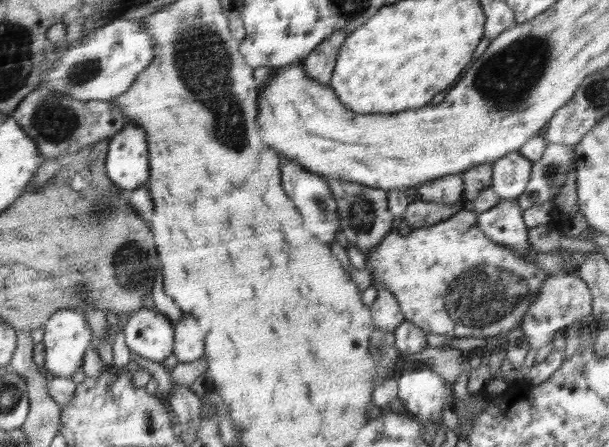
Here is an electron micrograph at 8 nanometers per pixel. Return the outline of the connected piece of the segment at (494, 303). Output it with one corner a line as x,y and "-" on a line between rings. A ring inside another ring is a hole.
468,205
436,225
412,229
409,235
390,231
380,245
366,255
366,267
371,271
372,285
390,288
405,319
427,334
487,338
508,333
520,326
526,309
538,297
544,279
550,276
534,260
528,260
522,254
516,254
514,248
488,238
480,230
476,219
478,213

